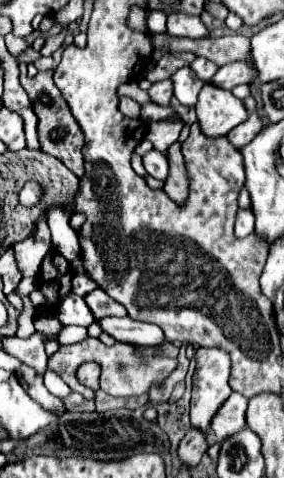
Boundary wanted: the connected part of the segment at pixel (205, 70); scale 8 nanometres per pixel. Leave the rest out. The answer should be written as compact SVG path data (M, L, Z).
M197 57L197 59L191 63L191 69L197 73L199 79L209 81L209 79L217 73L219 65L213 65L213 61L209 61L209 59L205 59L205 57Z

